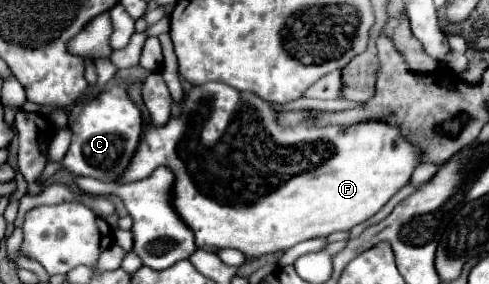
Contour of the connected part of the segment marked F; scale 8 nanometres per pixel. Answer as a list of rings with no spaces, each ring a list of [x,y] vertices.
[[[205,83],[205,85],[199,85],[199,87],[193,87],[187,95],[185,95],[185,101],[183,101],[183,115],[181,117],[171,117],[163,127],[155,127],[151,125],[143,137],[141,137],[141,143],[129,163],[129,171],[125,171],[125,175],[119,179],[121,183],[129,183],[129,181],[137,181],[137,179],[143,179],[147,175],[153,173],[155,167],[159,165],[167,165],[173,169],[175,173],[175,191],[173,191],[173,203],[175,203],[175,209],[177,213],[181,215],[181,219],[193,227],[193,233],[195,233],[195,243],[197,247],[203,247],[203,245],[211,245],[211,247],[221,247],[221,249],[227,249],[227,247],[233,247],[233,249],[239,249],[243,255],[249,255],[249,257],[261,257],[261,255],[267,255],[267,253],[275,253],[275,251],[285,251],[301,241],[307,241],[307,239],[313,239],[313,237],[321,237],[321,235],[329,235],[329,233],[335,233],[335,231],[347,231],[363,221],[367,221],[371,215],[375,215],[389,199],[391,195],[395,195],[403,185],[407,185],[413,169],[421,163],[419,161],[419,153],[417,153],[417,147],[411,145],[407,139],[403,139],[399,135],[399,131],[387,123],[381,123],[381,121],[369,121],[369,123],[359,123],[359,125],[353,125],[353,127],[347,127],[347,129],[341,129],[341,127],[323,127],[323,129],[317,129],[317,127],[307,127],[309,123],[301,123],[297,127],[291,127],[291,129],[281,129],[277,123],[275,123],[275,111],[271,109],[269,103],[265,103],[263,99],[259,99],[257,95],[253,93],[247,93],[247,91],[235,91],[233,87],[229,85],[223,85],[223,83]]]

